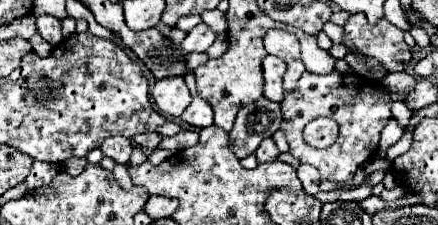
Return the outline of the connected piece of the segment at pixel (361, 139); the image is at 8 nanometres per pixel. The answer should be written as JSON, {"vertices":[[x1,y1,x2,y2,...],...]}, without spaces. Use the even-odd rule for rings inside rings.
{"vertices":[[332,71,330,75,304,73,298,81,298,89,294,93,284,95,282,101,284,119,280,131,284,131,290,143,290,153,298,157,302,163,314,165,320,173,320,181,348,183,354,177,356,169,376,153,380,131,386,125,386,121,392,117,390,103,392,103,390,93,380,83,370,81,366,77,342,75,338,71],[320,115,330,117,340,125,338,139,326,149,310,147,302,139,304,125]]}

